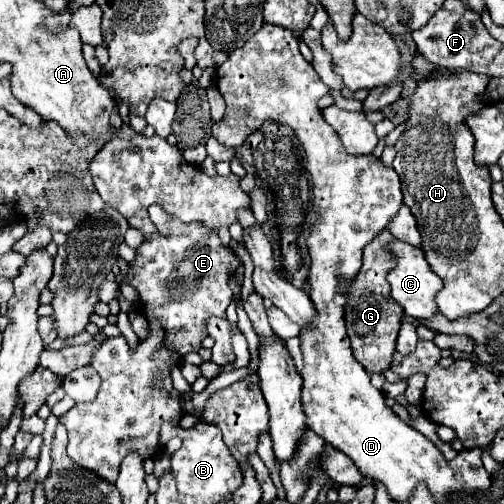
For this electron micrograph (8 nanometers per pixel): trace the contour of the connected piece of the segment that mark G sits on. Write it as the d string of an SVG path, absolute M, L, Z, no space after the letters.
M382 230L364 248L364 262L358 276L348 286L348 304L346 304L346 328L352 340L354 358L366 368L366 372L376 372L376 374L392 366L396 336L404 316L404 310L398 304L390 304L390 284L386 282L386 274L396 262L392 254L384 248L388 240L392 240L392 234L388 234L388 230Z

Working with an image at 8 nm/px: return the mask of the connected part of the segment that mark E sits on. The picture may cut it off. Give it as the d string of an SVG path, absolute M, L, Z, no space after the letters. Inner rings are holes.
M152 204L150 220L156 224L156 236L148 236L136 250L136 260L128 264L128 274L116 276L118 284L130 284L140 294L140 312L148 314L150 334L146 340L138 340L136 348L130 348L126 338L108 338L92 356L92 368L100 374L102 386L94 402L76 404L66 414L58 418L68 430L68 456L80 464L80 468L96 472L102 480L114 484L118 478L118 468L124 456L130 452L138 452L144 460L154 458L156 452L162 452L170 438L186 436L186 430L180 426L182 406L178 400L178 392L172 386L170 370L180 366L184 356L190 352L198 352L202 348L202 340L208 336L204 332L204 324L210 316L226 318L226 308L232 302L230 280L236 268L240 266L238 256L222 246L216 232L208 232L204 224L184 224L172 216L168 216L158 204ZM166 350L176 356L166 356Z

